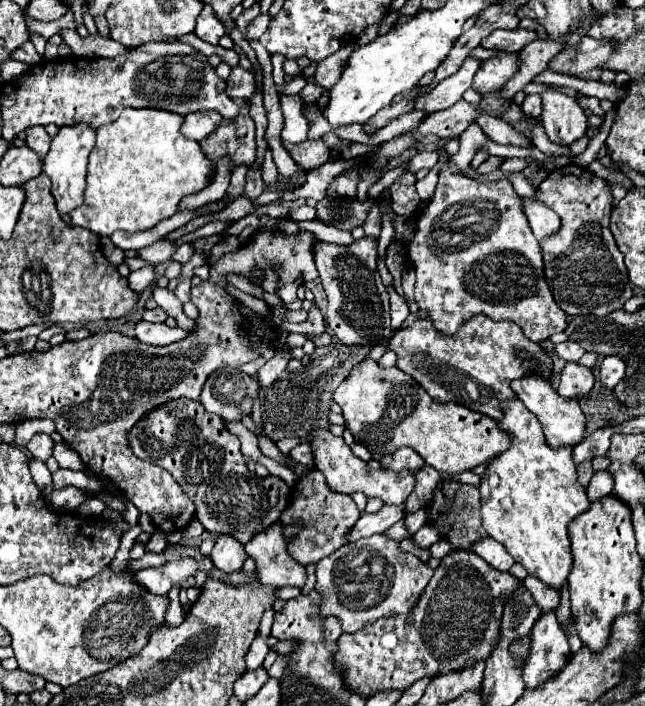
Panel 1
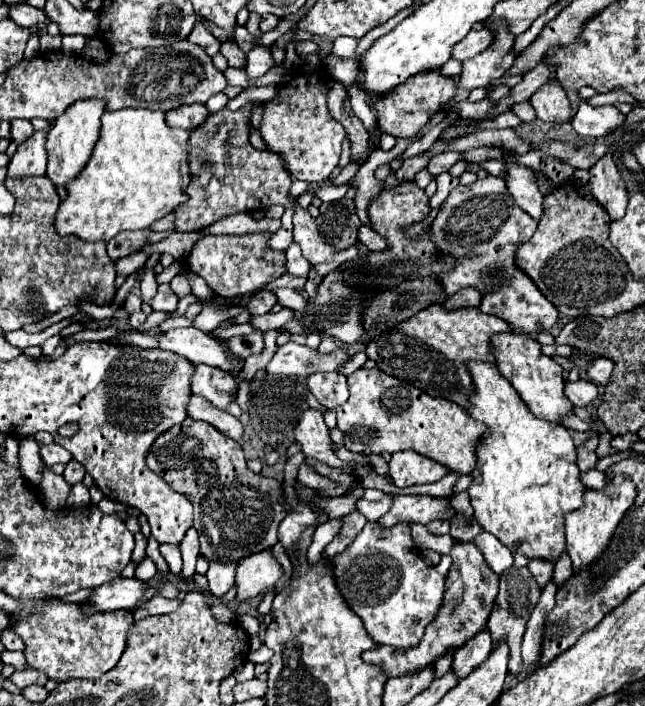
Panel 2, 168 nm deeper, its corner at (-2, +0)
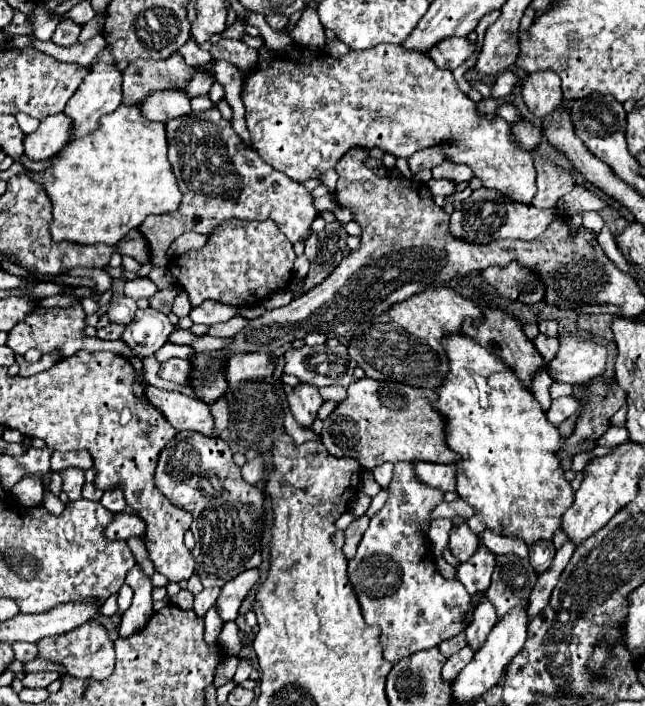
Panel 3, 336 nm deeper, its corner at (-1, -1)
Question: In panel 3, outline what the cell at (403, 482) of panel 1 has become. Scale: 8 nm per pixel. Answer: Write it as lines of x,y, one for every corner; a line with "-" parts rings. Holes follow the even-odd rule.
301,383
299,387
295,387
291,395
287,395
287,401
289,401
289,409
295,421
301,427
311,429
311,423
317,419
317,411
323,405
323,399
319,397
317,389
313,385

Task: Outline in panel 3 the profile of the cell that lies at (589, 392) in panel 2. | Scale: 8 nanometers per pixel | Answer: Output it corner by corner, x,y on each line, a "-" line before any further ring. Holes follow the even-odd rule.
573,395
569,397
559,397
559,399
553,399
551,403
551,409
547,411
547,419
553,423
553,425
559,425
561,421
565,421
571,413
579,411
579,399
575,399

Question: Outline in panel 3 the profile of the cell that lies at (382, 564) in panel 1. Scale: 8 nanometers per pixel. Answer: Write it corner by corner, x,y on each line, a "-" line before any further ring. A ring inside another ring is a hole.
395,463
395,475
387,487
389,487
389,499
383,505
383,509
375,517
371,517
371,523
357,547
357,553
349,561
347,575
359,599
365,623
377,623
381,627
381,647
385,659
389,663
397,663
421,649
437,647
441,641
459,635
463,631
461,615
471,611
471,605
469,605
469,593
463,587
463,583
455,579
445,579
435,569
435,555
431,551
427,537
427,529
429,529
427,513
431,513
431,509
439,501
443,501
443,491
419,483
413,477
411,463

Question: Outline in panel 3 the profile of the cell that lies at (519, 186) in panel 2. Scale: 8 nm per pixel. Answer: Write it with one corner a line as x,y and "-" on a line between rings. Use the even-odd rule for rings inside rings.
375,45
375,47
363,49
363,51
349,51
343,57
329,57
329,55
325,55
319,49
315,51
315,49
307,49
307,47
293,47
293,51
277,51
275,55
279,57
279,61
275,61
275,65
257,65
251,71
251,77
247,77
247,89
243,89
245,121
247,121
247,127
249,127
249,133
251,133
253,149
259,153
259,157
263,157
263,161
271,163
281,173
289,175
293,181
305,183
307,179
321,177
327,169
335,167
337,161
343,157
343,153
347,153
353,145
363,145
363,147
369,147
369,149
379,147
381,151
393,153
395,157
411,157
419,149
425,149
429,145
437,145
441,141
447,141
447,143
451,143
451,147
447,149
447,159
449,161
467,163
473,169
475,177
479,177
485,187
497,189
497,191
501,191
503,195
507,195
509,199
513,199
517,203
531,205
531,199
537,193
533,155
517,145
517,141
511,135
511,125
507,121
503,121
501,117
483,117
483,115
477,115
477,111
475,111
477,105
465,93
461,93
461,89
459,89
453,73
447,71
447,69
439,69
433,63
431,57
423,57
421,53
411,53
411,51
403,49
401,45

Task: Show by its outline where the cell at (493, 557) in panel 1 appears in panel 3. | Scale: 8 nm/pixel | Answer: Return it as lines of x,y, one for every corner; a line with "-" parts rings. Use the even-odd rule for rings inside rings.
481,545
469,561
457,567
457,579
467,587
469,593
487,589
491,583
491,573
495,569
495,559
497,555

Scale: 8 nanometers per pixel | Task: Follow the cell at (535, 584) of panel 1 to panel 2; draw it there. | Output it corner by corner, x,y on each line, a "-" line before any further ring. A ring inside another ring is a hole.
532,560
532,562
528,564
528,568
530,568
530,572
534,574
534,578
536,578
536,582
540,584
540,588
546,586
546,582
552,580
554,564
548,564
548,560

